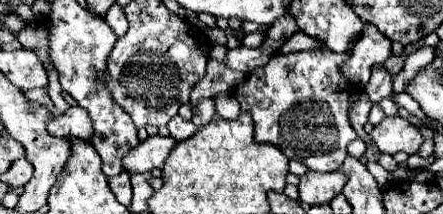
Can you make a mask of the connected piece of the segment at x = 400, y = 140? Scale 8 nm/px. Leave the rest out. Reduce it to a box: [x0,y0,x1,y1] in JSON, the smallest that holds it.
[370,114,424,154]

